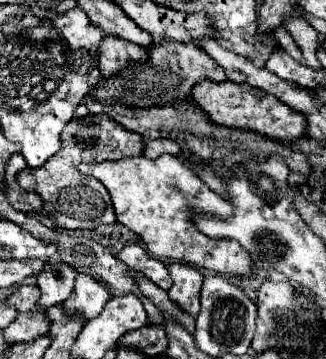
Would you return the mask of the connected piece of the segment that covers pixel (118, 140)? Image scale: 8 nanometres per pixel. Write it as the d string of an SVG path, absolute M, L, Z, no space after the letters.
M87 115L73 117L63 133L61 133L61 151L53 155L45 165L33 169L27 167L17 173L17 183L25 191L33 191L43 199L47 215L59 225L67 229L95 229L99 225L115 223L115 211L109 199L109 193L101 185L101 181L93 177L85 177L77 171L77 165L91 161L117 161L125 157L133 157L143 153L143 139L119 123L109 115Z

